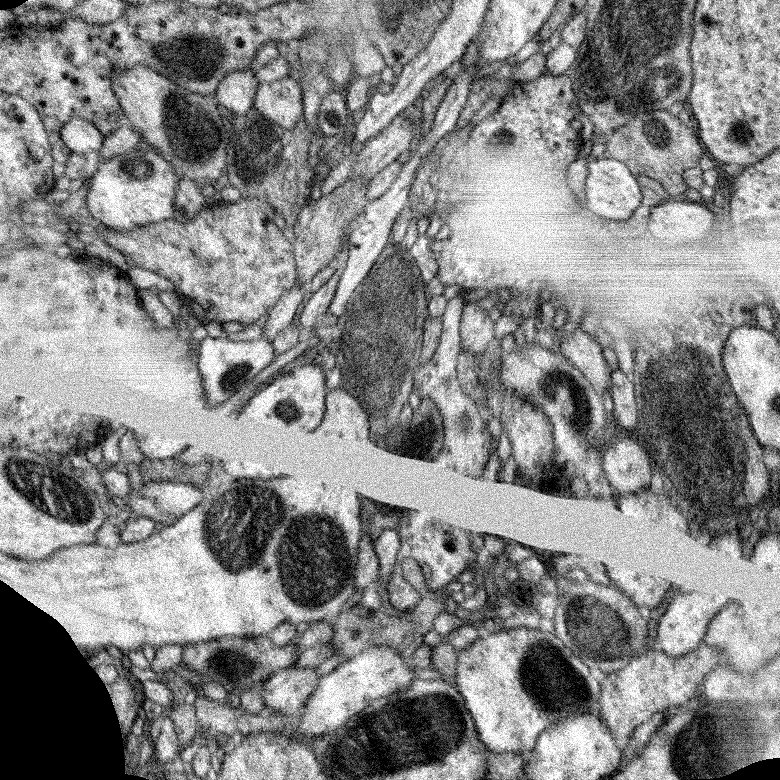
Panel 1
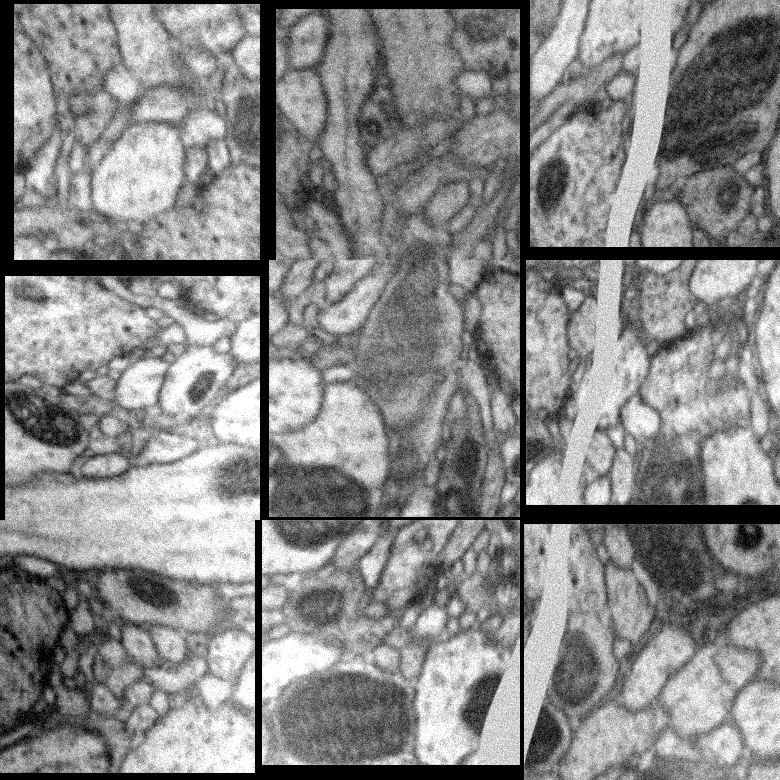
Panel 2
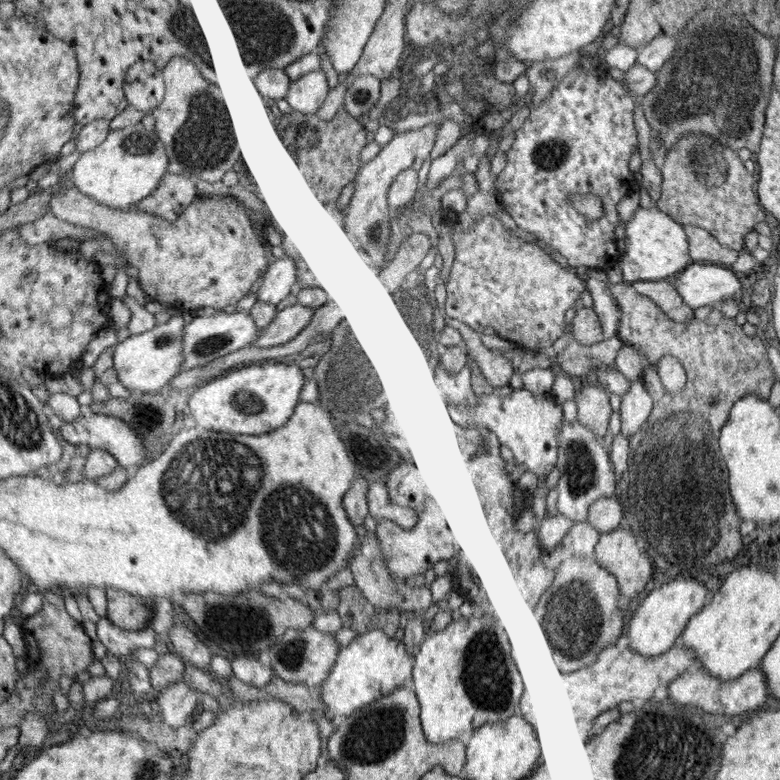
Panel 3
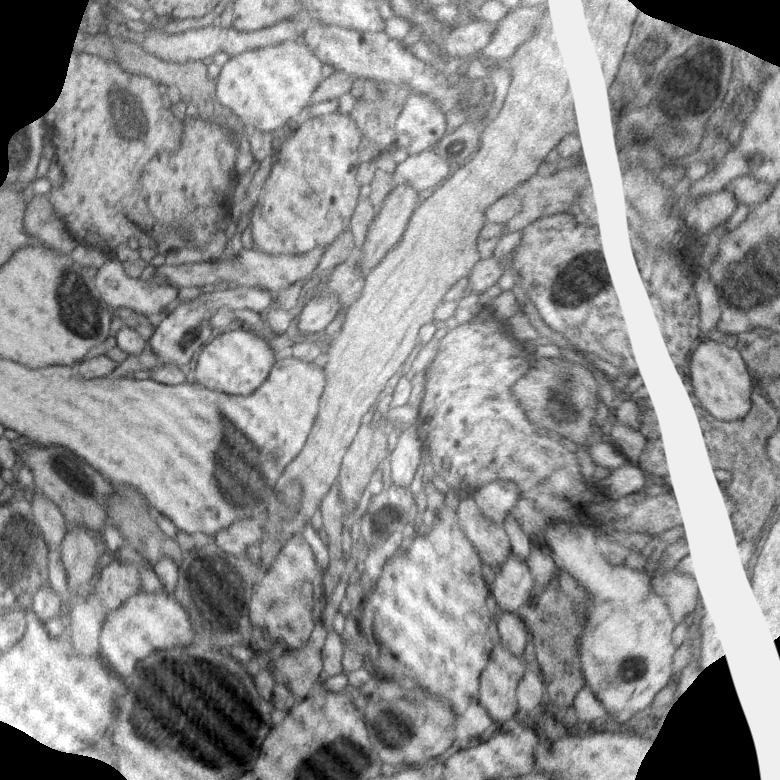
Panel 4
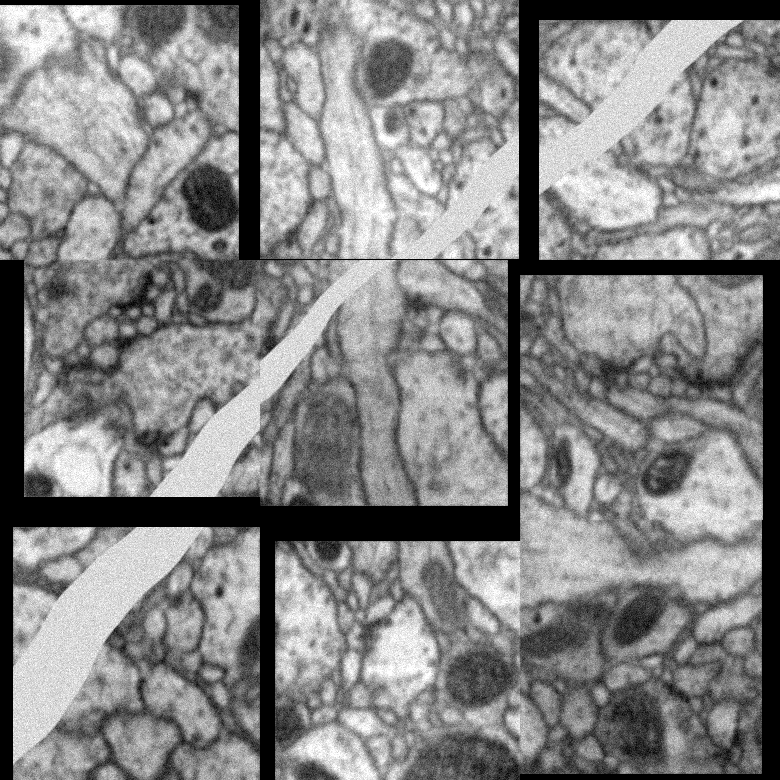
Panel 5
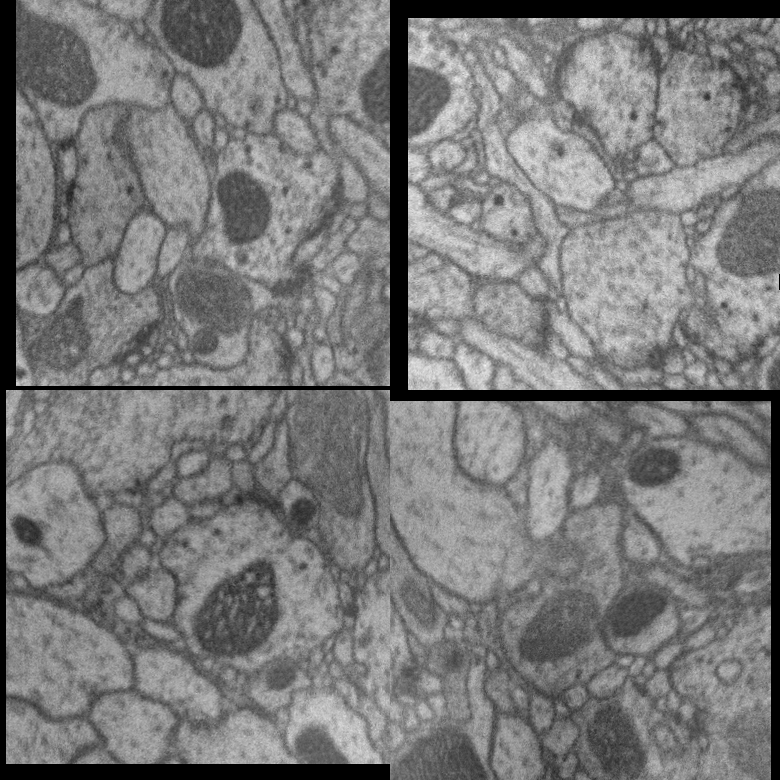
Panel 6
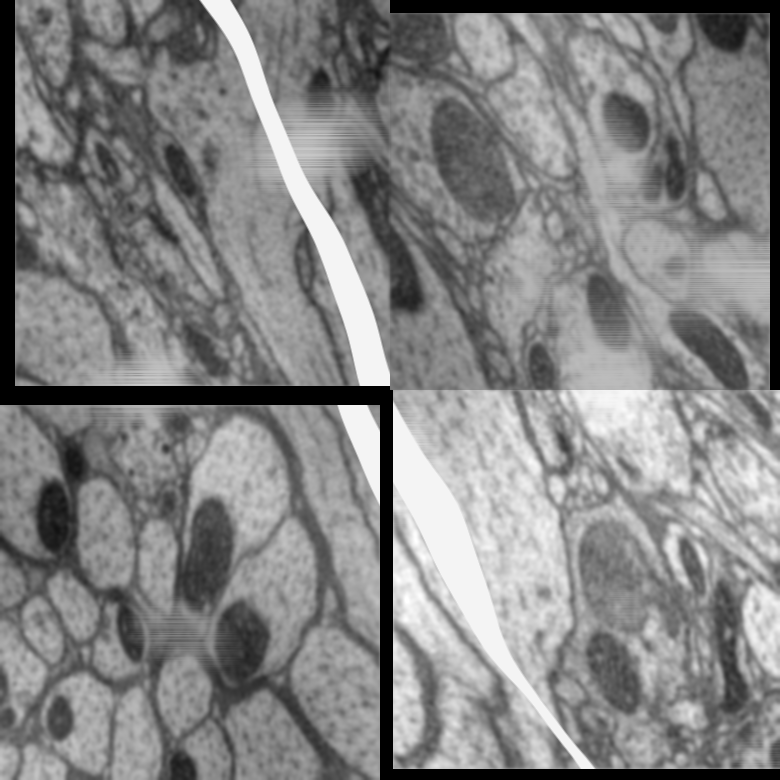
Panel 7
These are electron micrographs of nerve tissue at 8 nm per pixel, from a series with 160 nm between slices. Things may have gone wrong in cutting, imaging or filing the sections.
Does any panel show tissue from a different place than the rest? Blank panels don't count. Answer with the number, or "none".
7

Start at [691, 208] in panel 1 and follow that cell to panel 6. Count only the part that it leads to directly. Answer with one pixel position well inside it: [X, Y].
[34, 289]

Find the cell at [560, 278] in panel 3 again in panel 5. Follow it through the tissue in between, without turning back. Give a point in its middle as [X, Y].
[182, 363]

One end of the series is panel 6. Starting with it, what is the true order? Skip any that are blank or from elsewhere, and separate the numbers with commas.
6, 5, 4, 2, 1, 3

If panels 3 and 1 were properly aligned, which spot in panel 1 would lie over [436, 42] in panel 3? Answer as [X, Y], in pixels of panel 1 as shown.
[381, 58]

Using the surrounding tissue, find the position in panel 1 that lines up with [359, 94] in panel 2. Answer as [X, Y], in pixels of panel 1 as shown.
[332, 96]

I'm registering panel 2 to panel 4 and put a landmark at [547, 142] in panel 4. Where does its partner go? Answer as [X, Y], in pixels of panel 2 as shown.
[468, 100]

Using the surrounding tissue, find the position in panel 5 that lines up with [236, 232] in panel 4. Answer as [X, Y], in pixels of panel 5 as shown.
[558, 309]

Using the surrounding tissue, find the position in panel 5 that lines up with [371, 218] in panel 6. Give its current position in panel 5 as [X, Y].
[355, 218]

